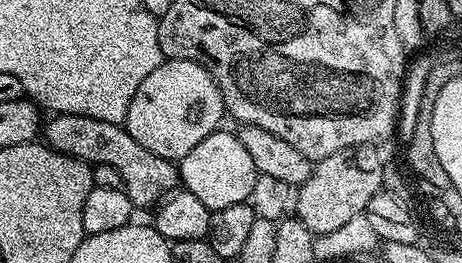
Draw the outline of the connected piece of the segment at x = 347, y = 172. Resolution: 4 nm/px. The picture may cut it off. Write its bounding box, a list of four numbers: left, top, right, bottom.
[294,144,386,236]

